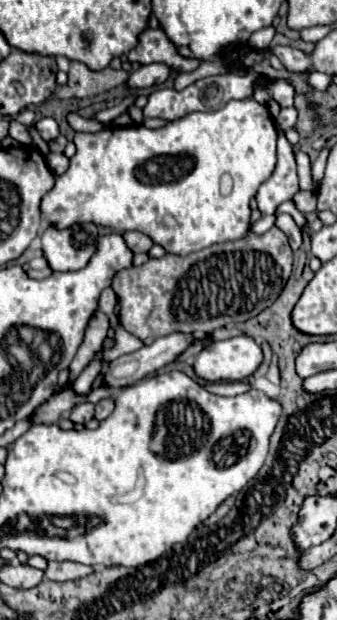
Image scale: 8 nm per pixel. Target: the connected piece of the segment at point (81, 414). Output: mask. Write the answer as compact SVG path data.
M78 403L72 411L70 411L70 419L76 425L84 425L86 421L90 421L94 417L94 403Z

